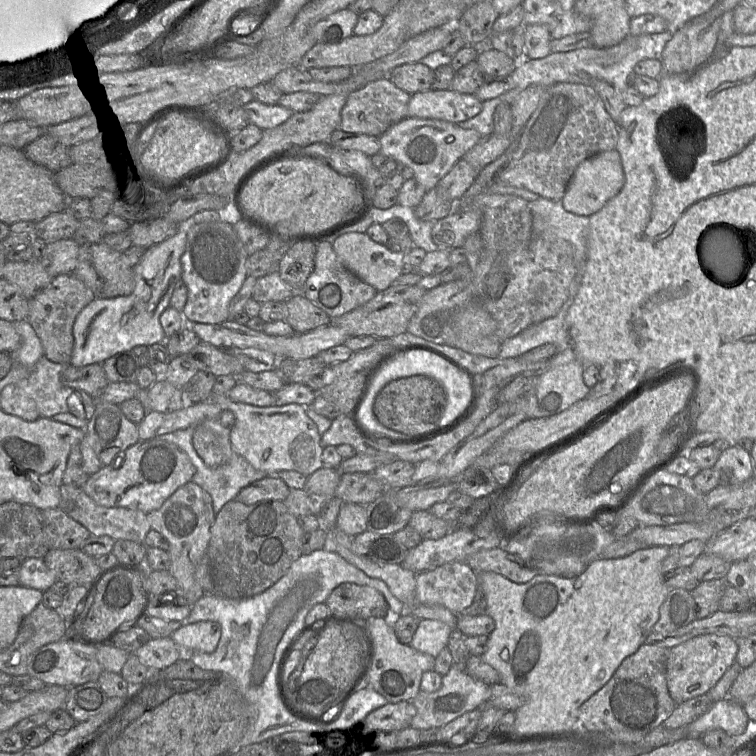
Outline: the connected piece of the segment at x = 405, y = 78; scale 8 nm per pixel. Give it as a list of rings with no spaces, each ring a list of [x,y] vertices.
[[[421,62],[408,63],[393,69],[388,79],[412,95],[430,89],[434,80],[434,70]]]

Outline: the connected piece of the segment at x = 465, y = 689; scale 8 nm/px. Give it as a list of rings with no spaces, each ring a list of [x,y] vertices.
[[[453,664],[449,672],[443,676],[441,687],[432,693],[420,691],[412,700],[416,714],[410,726],[418,730],[441,728],[459,716],[481,709],[491,697],[491,686],[473,678],[464,670],[464,666]]]

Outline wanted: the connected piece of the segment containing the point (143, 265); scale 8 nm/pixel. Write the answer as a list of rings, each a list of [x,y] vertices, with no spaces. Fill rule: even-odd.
[[[179,223],[175,234],[145,248],[133,268],[134,289],[130,294],[95,298],[81,310],[73,325],[74,347],[69,364],[101,364],[118,353],[131,351],[135,346],[151,346],[166,341],[160,316],[169,307],[174,289],[183,283],[181,256],[186,247],[189,227],[193,225],[196,224]]]

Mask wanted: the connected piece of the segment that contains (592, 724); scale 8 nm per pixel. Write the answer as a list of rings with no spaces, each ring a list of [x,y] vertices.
[[[644,643],[634,654],[623,660],[611,679],[599,691],[581,705],[579,719],[586,731],[590,731],[591,741],[634,743],[662,726],[677,705],[667,687],[666,667],[669,654],[668,648]]]

